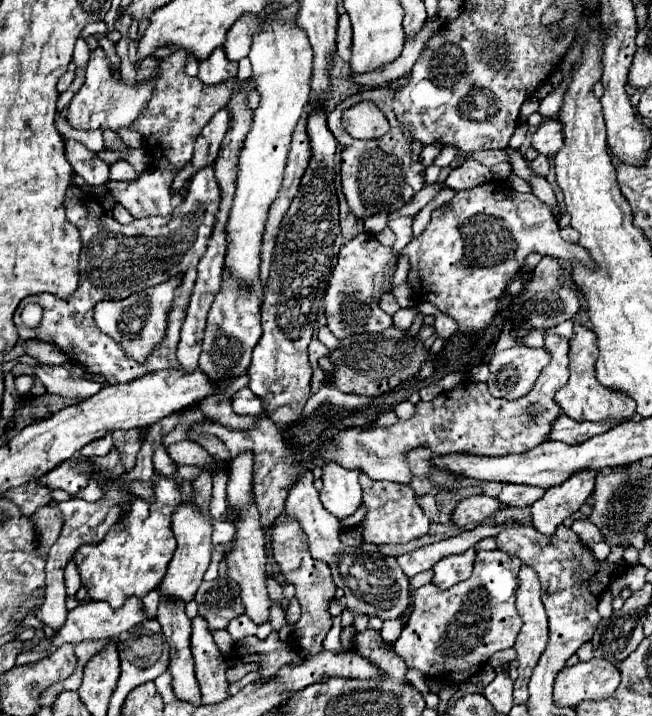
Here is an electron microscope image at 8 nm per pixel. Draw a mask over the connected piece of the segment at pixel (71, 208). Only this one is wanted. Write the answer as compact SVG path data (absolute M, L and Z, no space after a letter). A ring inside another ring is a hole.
M214 164L204 166L202 170L194 174L184 202L176 208L176 212L164 218L148 216L148 218L140 218L124 226L116 218L108 216L108 212L100 210L102 208L100 202L90 200L90 198L92 196L86 194L82 188L70 186L66 192L66 200L64 200L66 220L78 228L80 238L82 238L80 284L76 288L76 294L72 294L68 300L56 300L48 292L40 296L36 294L36 296L24 298L14 312L14 324L18 328L20 338L44 340L44 342L58 346L74 364L82 364L86 372L106 376L108 384L132 382L144 374L178 368L176 346L180 340L180 326L184 322L186 306L188 306L192 286L196 280L196 266L208 248L208 240L212 236L212 228L216 222L216 212L220 204L220 186L216 184L216 178L214 178ZM174 274L182 274L182 284L176 290L174 306L168 316L166 338L148 356L144 364L138 364L132 358L128 358L122 352L122 348L114 340L110 340L110 336L102 334L96 328L96 322L92 318L94 304L100 300L122 300L130 296L132 292L144 290L146 286L166 282ZM38 300L40 300L40 306L44 308L40 328L26 328L20 320L20 312L26 304L38 302Z

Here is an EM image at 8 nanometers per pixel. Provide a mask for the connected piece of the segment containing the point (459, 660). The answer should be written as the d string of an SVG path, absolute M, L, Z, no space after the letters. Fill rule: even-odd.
M478 550L474 572L466 582L440 590L426 584L412 594L412 612L408 622L394 642L394 650L404 658L406 666L422 672L428 678L448 684L466 682L482 670L488 658L504 648L514 646L522 628L516 612L518 570L522 562L502 550Z

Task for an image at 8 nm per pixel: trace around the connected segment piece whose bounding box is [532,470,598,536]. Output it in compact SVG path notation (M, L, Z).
M580 470L574 472L564 484L548 488L548 492L532 504L532 524L546 536L554 534L556 526L576 512L592 494L596 474L596 470Z

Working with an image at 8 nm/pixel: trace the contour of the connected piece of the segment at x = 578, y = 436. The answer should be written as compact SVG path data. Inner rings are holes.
M560 416L560 420L556 420L552 424L552 434L550 440L560 440L566 444L580 444L596 434L602 434L606 430L610 430L612 426L616 426L616 420L608 420L608 422L576 422L568 416Z

